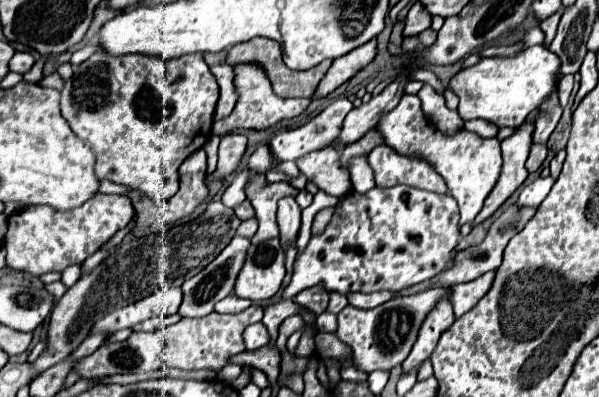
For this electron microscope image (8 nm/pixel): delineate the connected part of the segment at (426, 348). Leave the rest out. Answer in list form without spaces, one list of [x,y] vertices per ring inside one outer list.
[[[443,296],[437,302],[437,306],[423,320],[423,324],[419,328],[417,342],[413,344],[411,354],[403,360],[403,372],[409,372],[413,368],[419,368],[421,362],[431,356],[431,352],[435,350],[441,334],[453,324],[453,320],[455,320],[455,316],[453,316],[451,300],[449,300],[449,296]]]

